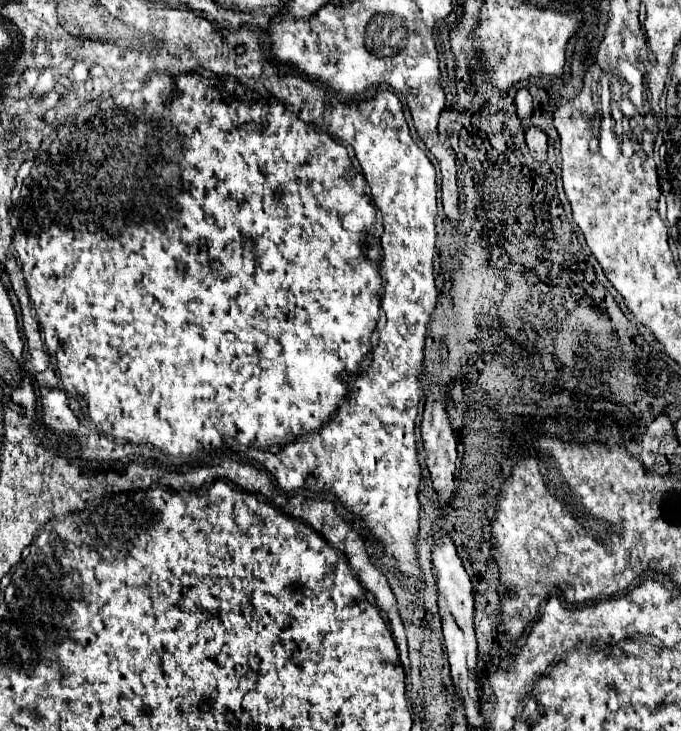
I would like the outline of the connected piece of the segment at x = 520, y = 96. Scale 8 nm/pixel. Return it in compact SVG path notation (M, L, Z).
M521 88L517 92L517 98L515 98L515 104L517 104L517 116L523 120L523 118L529 118L533 114L533 102L531 102L531 94L527 88Z

